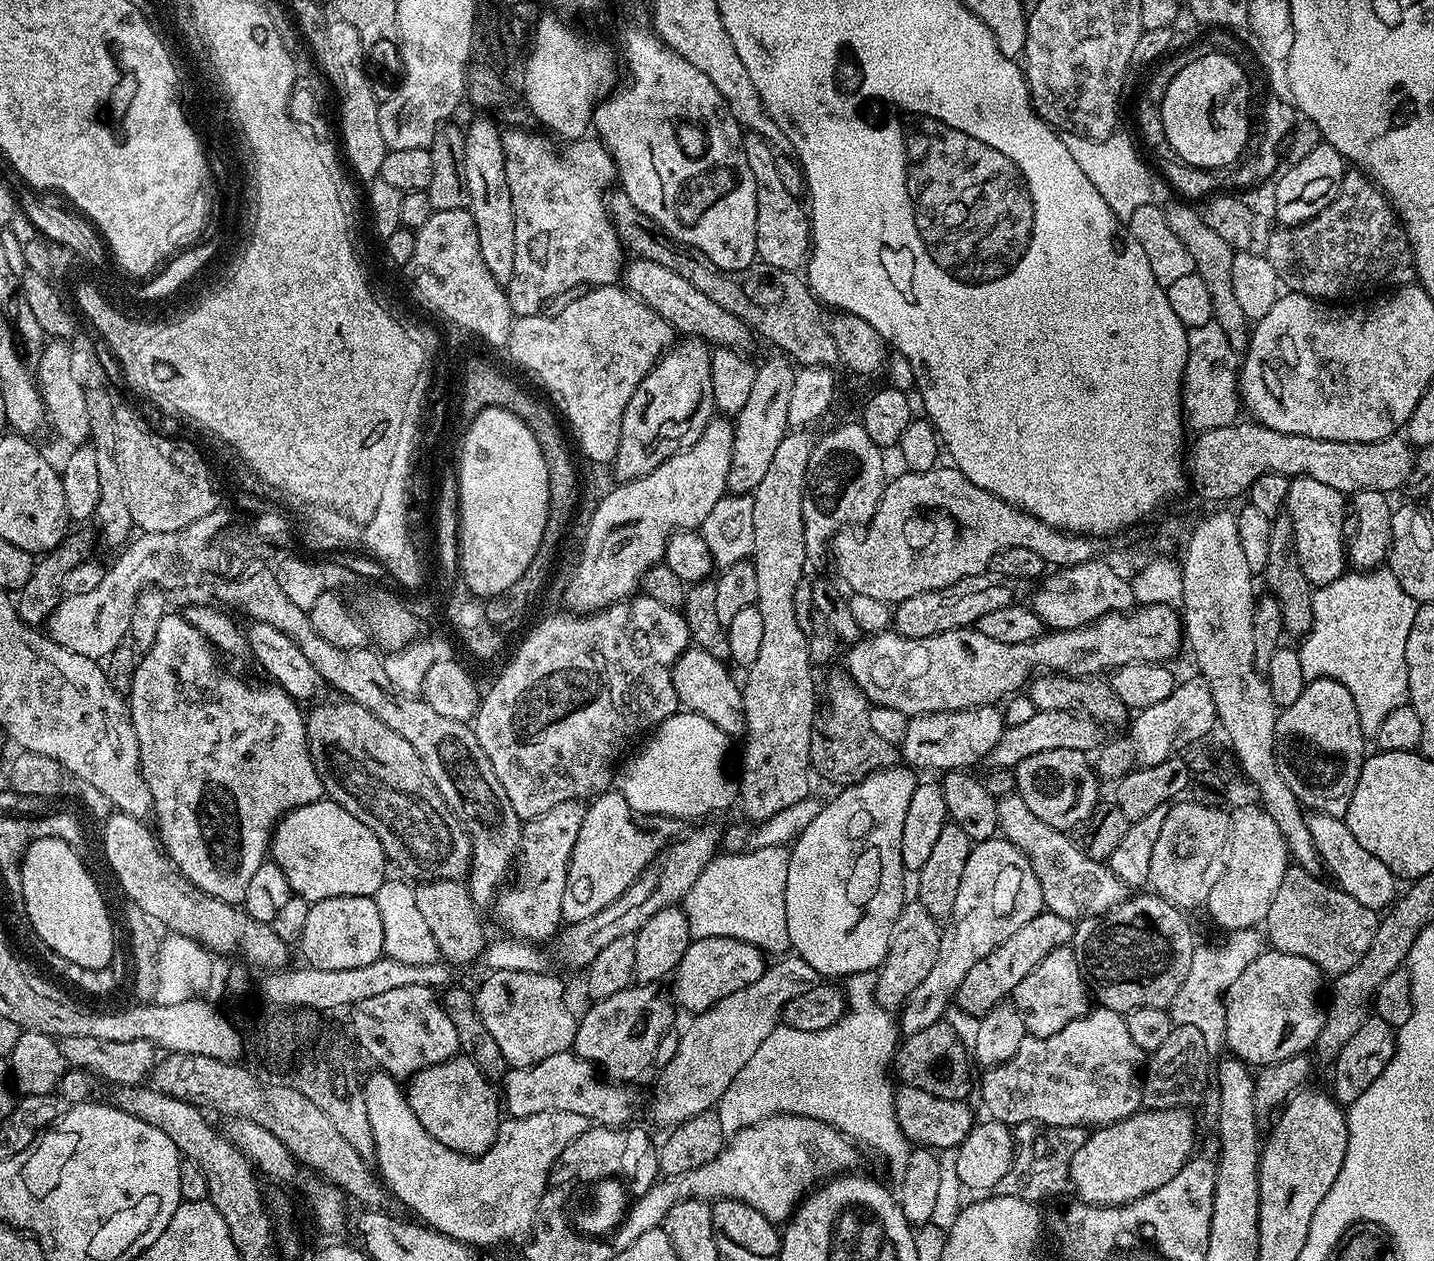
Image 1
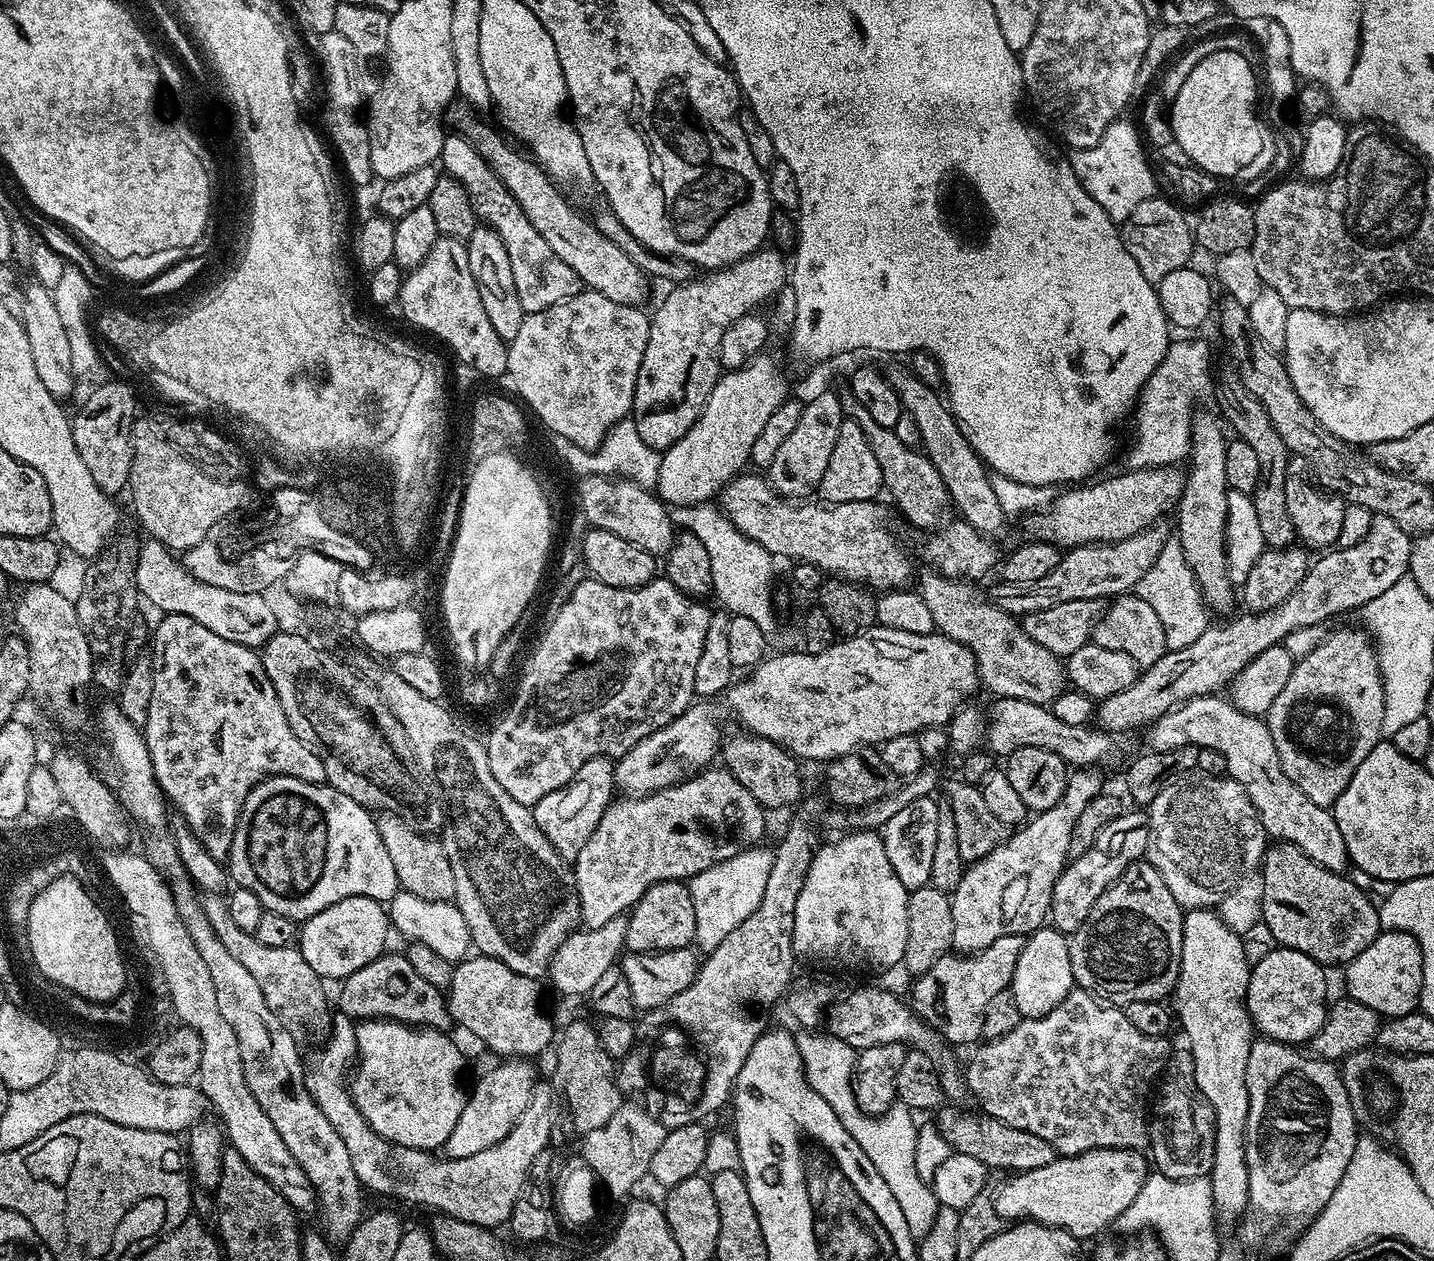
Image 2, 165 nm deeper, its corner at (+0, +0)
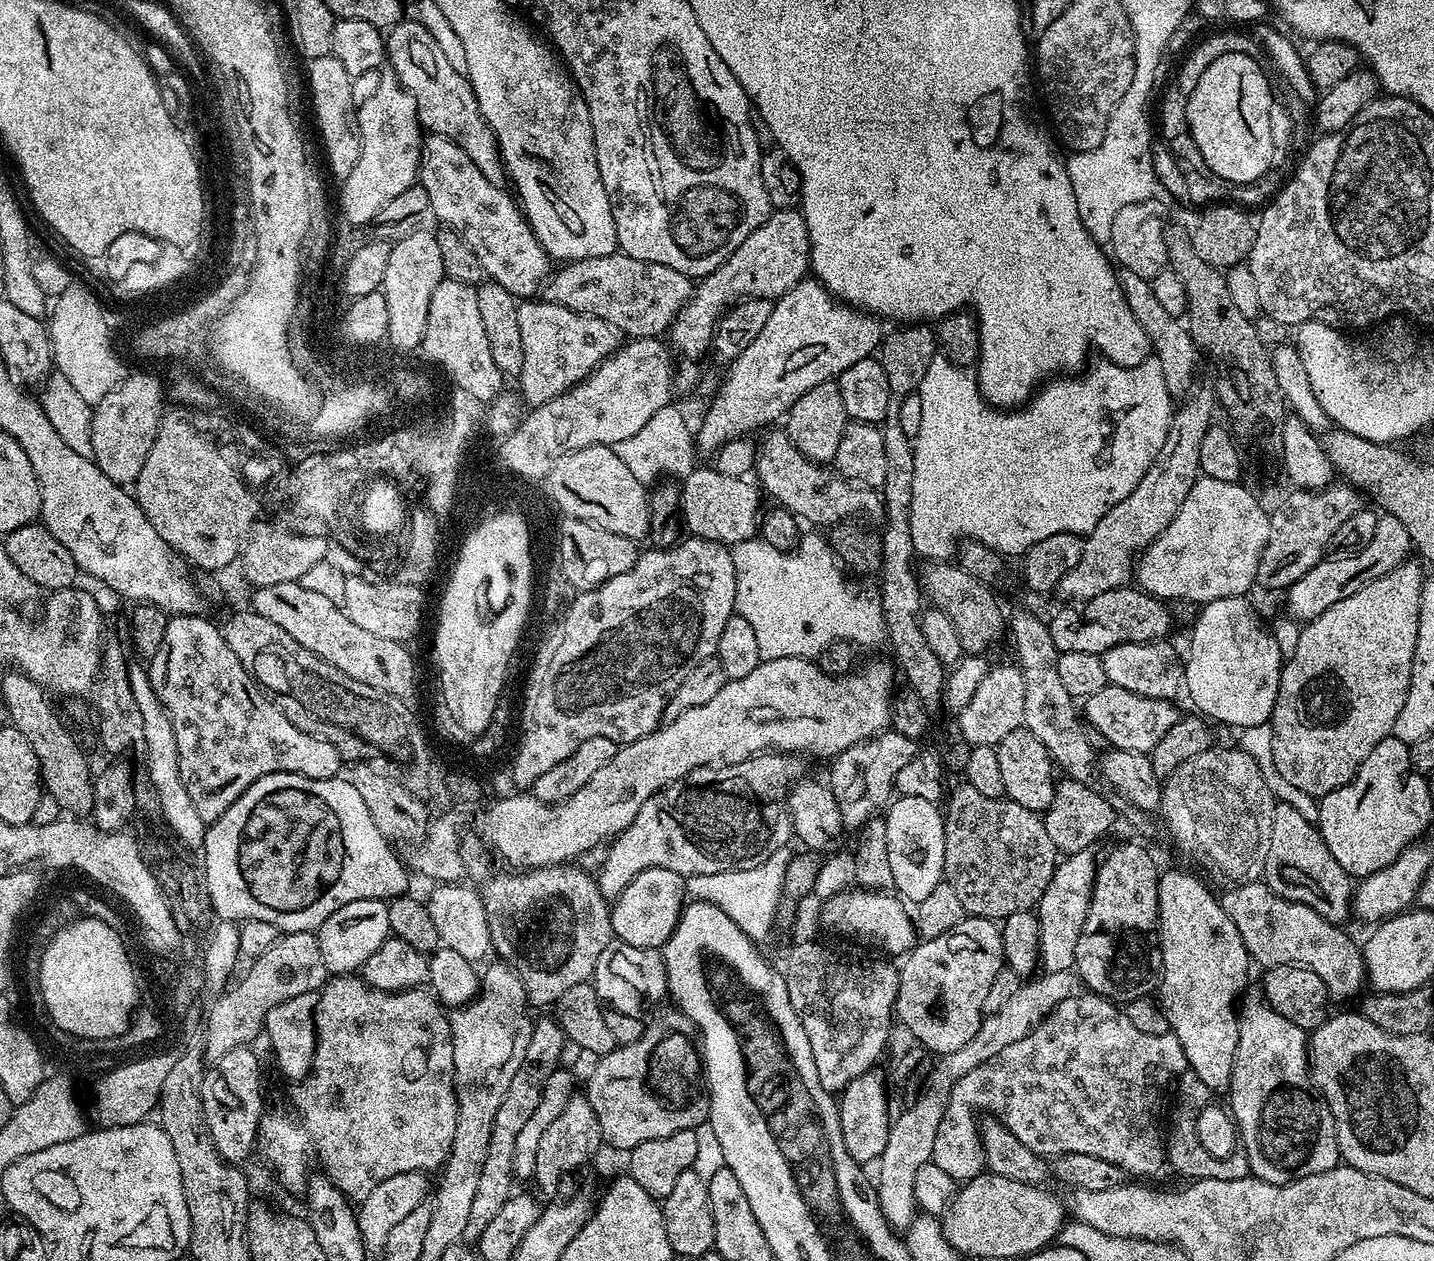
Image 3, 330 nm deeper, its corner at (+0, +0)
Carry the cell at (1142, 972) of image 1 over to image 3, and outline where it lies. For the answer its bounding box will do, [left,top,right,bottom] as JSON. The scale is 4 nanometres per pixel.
[1075,844,1164,1002]

